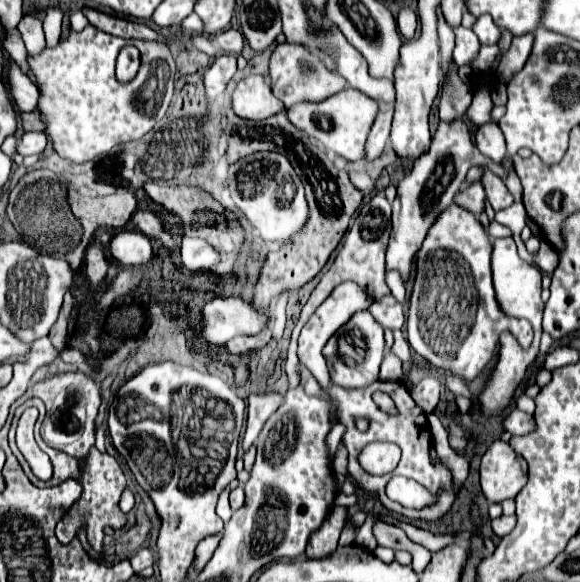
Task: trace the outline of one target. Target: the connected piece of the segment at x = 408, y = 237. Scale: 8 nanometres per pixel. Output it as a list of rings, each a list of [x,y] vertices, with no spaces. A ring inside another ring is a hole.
[[[454,118],[450,122],[440,120],[436,134],[432,136],[430,150],[422,154],[422,158],[416,160],[412,172],[404,176],[404,180],[398,184],[398,194],[392,202],[392,232],[390,232],[390,244],[386,252],[386,268],[398,270],[404,280],[408,280],[414,256],[418,248],[422,246],[428,228],[434,224],[434,218],[452,204],[454,194],[464,184],[466,172],[470,166],[486,165],[502,180],[506,179],[506,171],[472,144],[470,132],[466,126],[466,118]]]

